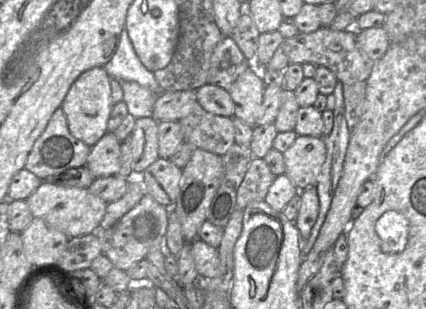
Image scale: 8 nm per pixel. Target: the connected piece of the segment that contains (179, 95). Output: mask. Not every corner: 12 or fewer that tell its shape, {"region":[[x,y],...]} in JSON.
{"region":[[196,90],[163,92],[158,122],[180,121],[197,102]]}

